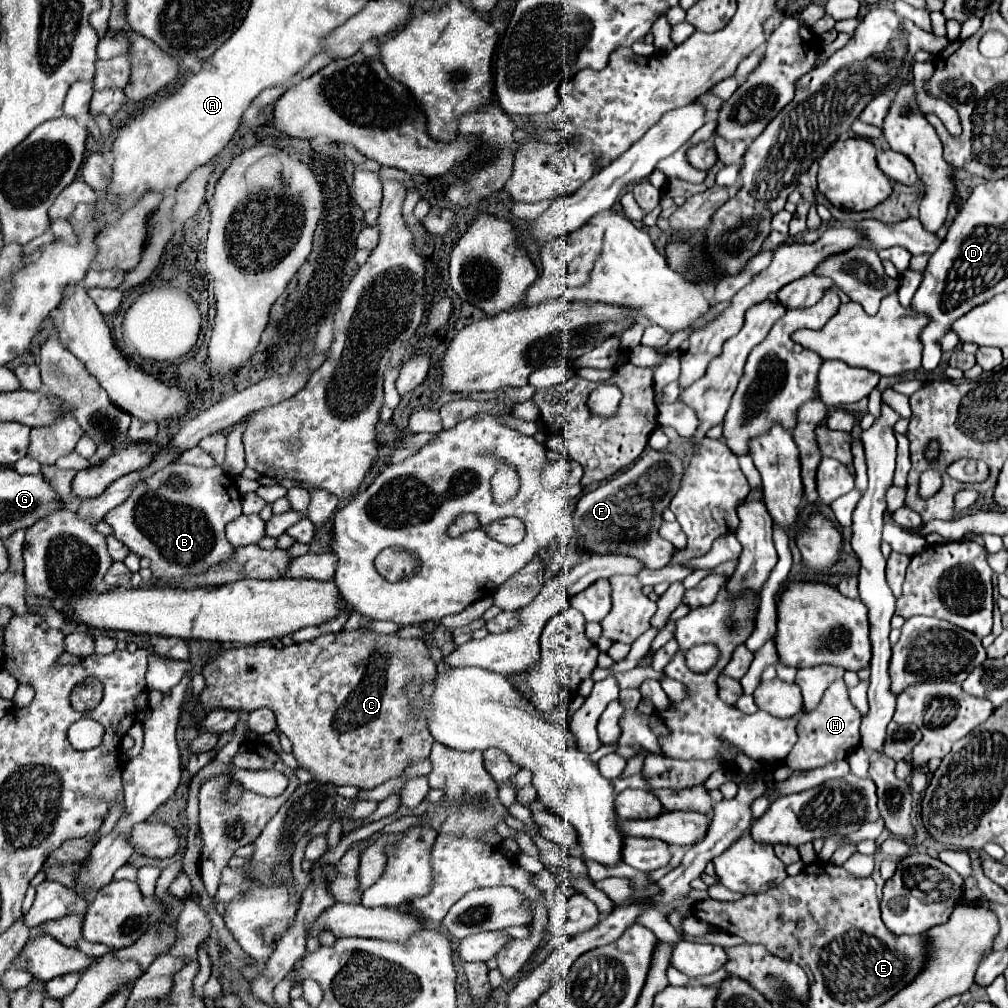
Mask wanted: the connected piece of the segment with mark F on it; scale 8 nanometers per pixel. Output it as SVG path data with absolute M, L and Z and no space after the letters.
M647 449L633 467L585 493L569 515L579 549L587 553L629 555L639 559L647 569L665 567L675 547L659 537L659 525L663 523L661 513L679 491L683 471L683 461L675 453Z

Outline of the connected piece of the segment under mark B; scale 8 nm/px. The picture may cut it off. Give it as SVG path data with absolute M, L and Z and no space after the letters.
M169 463L159 473L139 481L131 495L103 521L113 527L113 535L129 547L131 553L147 557L155 577L183 577L207 571L233 555L225 537L225 525L241 515L241 495L221 467L195 467Z

